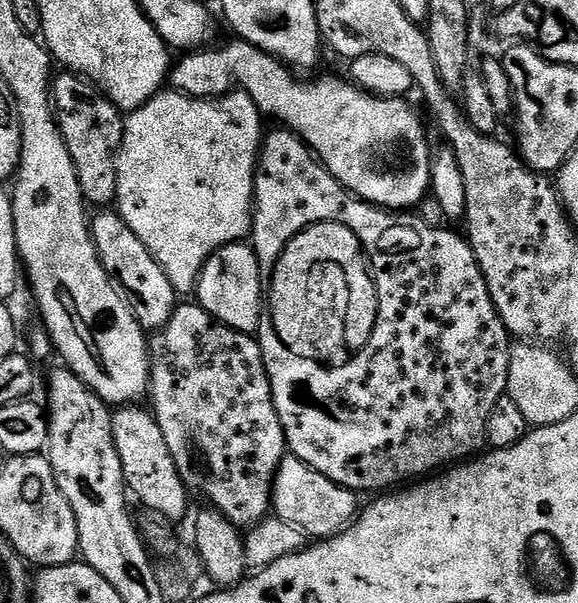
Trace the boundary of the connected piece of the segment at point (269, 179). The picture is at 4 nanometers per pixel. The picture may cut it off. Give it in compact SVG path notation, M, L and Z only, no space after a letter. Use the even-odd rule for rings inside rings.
M275 128L259 147L249 238L259 261L263 285L263 315L257 337L273 392L273 404L290 453L346 490L387 492L408 480L462 463L484 449L489 412L493 412L493 404L507 393L513 342L489 296L473 248L462 233L454 234L450 228L433 228L411 212L382 210L361 201L323 167L296 134L286 128ZM299 216L311 216L307 218L311 222L327 218L345 220L345 224L355 226L355 232L365 232L361 238L369 242L375 314L367 338L359 346L349 346L343 358L341 352L337 352L341 332L335 334L331 330L329 334L329 328L325 328L325 302L339 296L339 284L307 282L307 278L299 278L303 276L299 268L305 270L307 276L307 268L311 268L313 262L301 262L299 266L299 262L285 258L297 244L291 242L289 248L283 248L279 256L275 256L273 284L265 284L273 268L269 256L265 258L267 250L273 250L269 248L271 238L279 238L281 242L277 246L281 246L291 238L291 230L279 228L279 224L305 224Z

